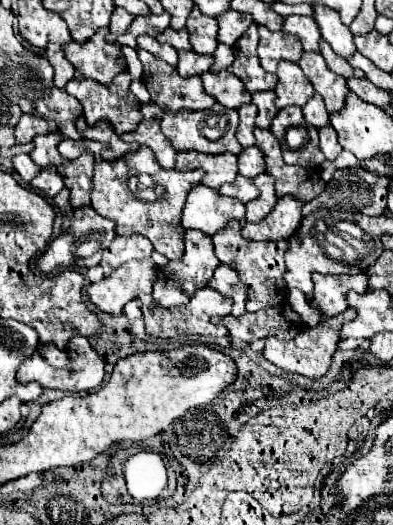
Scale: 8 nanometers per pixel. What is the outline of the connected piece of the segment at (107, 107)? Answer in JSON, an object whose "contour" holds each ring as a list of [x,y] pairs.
{"contour":[[[125,70],[120,72],[110,86],[100,86],[96,82],[88,82],[88,78],[80,78],[80,80],[72,80],[66,86],[66,92],[70,96],[74,96],[82,108],[84,108],[84,118],[88,124],[98,122],[98,120],[106,120],[112,122],[112,126],[116,128],[116,134],[126,134],[126,132],[134,132],[136,126],[142,122],[142,114],[140,114],[140,102],[136,100],[136,96],[130,92],[132,78]]]}

